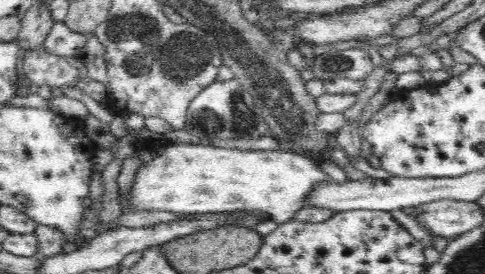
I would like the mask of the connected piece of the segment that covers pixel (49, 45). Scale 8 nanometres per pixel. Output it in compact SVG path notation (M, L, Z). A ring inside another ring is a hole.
M58 22L53 25L43 47L58 57L78 57L88 40L89 36L74 32L66 26L66 23Z

